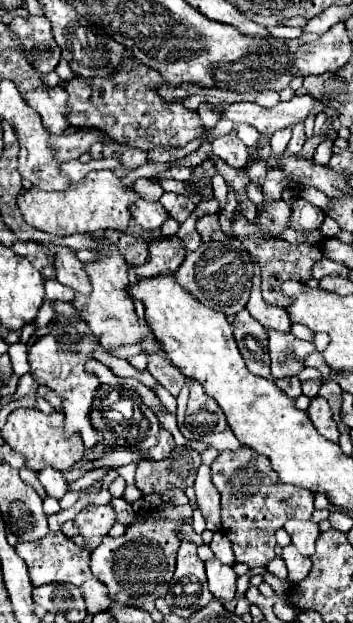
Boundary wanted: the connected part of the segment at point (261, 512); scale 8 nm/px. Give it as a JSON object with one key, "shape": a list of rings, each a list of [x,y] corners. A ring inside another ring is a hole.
{"shape":[[[240,446],[238,450],[224,450],[220,456],[212,462],[212,482],[218,488],[222,496],[222,532],[230,538],[232,550],[236,556],[236,562],[244,562],[254,570],[256,566],[266,566],[268,560],[274,558],[274,546],[276,546],[276,536],[274,532],[284,526],[288,518],[310,518],[314,512],[314,494],[304,488],[296,486],[286,486],[278,480],[278,474],[272,470],[270,460],[266,456],[256,454],[248,446]]]}

